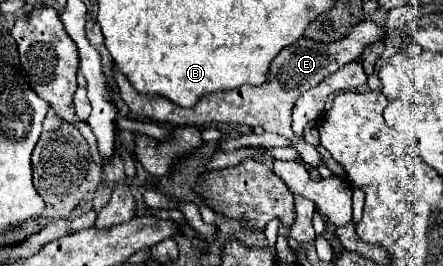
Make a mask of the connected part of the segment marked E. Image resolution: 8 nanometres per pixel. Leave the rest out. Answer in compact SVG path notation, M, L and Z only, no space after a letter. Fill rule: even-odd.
M372 20L368 22L360 22L358 26L354 26L350 30L350 34L340 40L340 42L332 42L332 44L320 44L314 40L306 40L300 38L298 42L294 42L290 48L284 48L272 62L270 68L270 82L254 88L254 86L242 86L230 92L216 92L210 94L206 98L202 98L198 104L194 104L192 108L180 108L170 104L166 98L162 96L146 96L146 94L138 94L130 82L126 82L126 78L122 78L122 74L118 76L118 72L114 70L114 78L120 86L120 94L122 100L128 104L132 116L146 116L146 118L154 118L156 122L168 122L168 124L176 124L176 126L204 126L210 122L228 122L228 124L246 124L252 128L262 128L266 132L274 132L274 134L282 134L286 138L294 140L294 148L300 152L302 162L318 168L322 166L322 158L318 154L318 150L314 146L310 146L308 142L304 142L304 138L294 138L294 132L290 128L292 124L292 108L296 104L296 100L310 88L318 86L326 76L334 74L336 70L340 70L344 64L356 60L362 56L364 48L374 44L374 42L382 42L386 38L386 28L374 24Z

